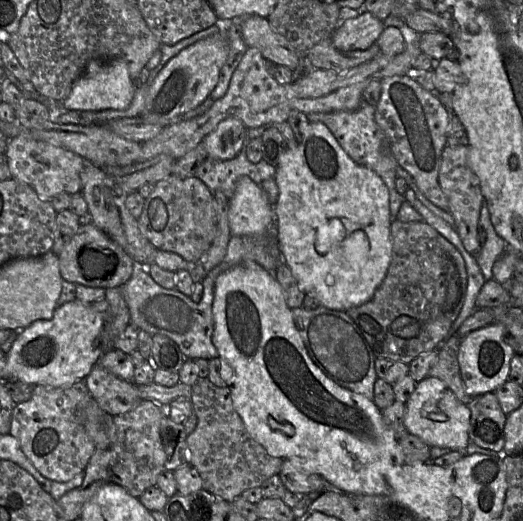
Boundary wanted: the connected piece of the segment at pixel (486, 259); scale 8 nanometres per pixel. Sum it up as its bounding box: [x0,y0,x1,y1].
[477,203,507,280]

